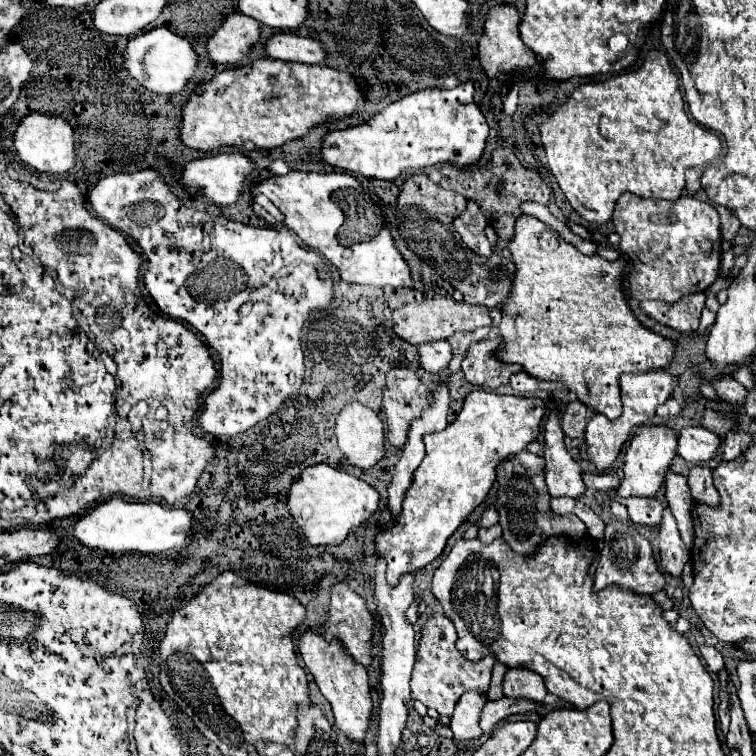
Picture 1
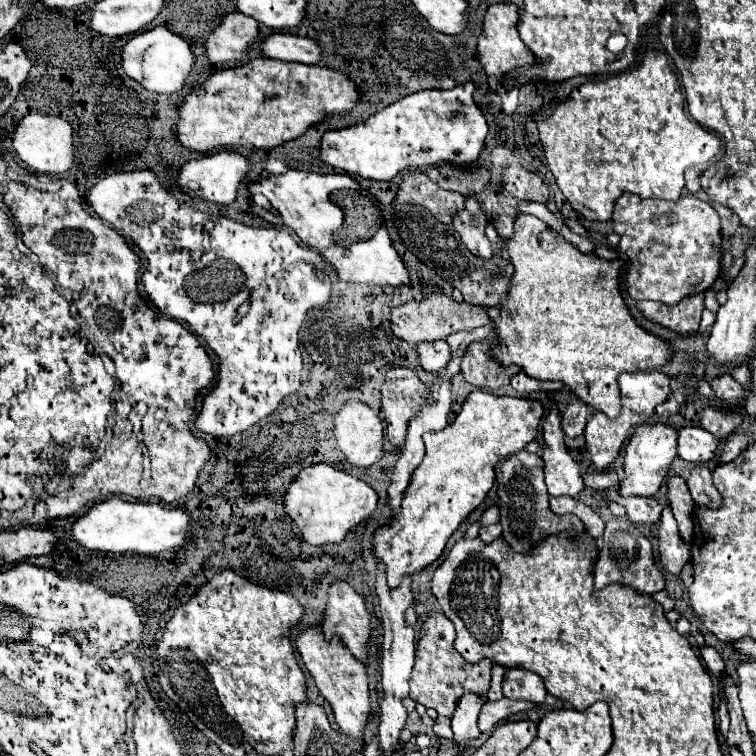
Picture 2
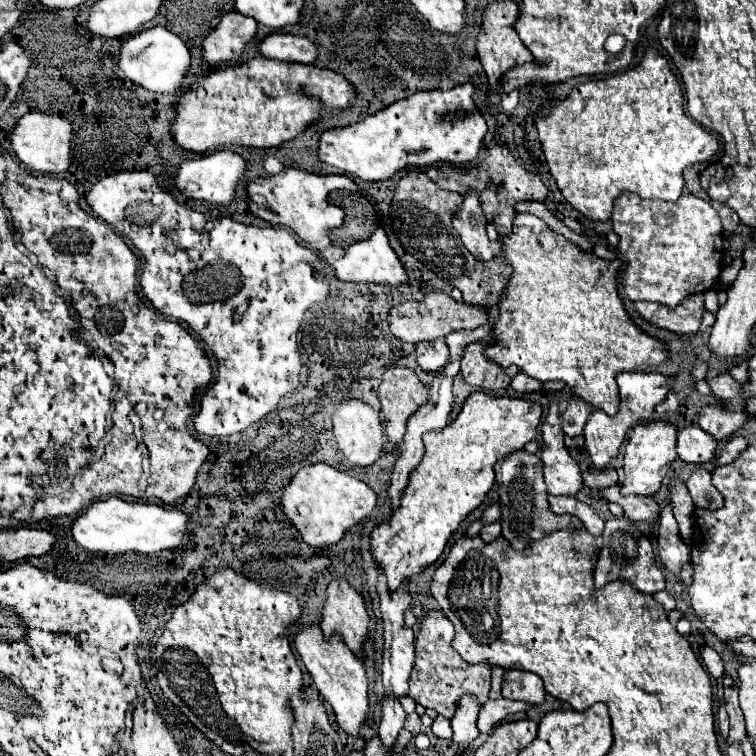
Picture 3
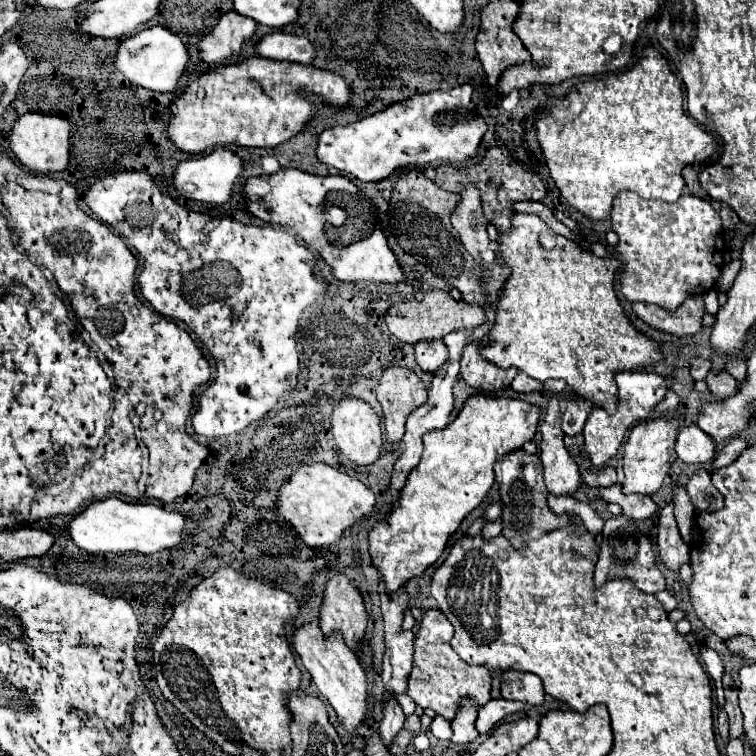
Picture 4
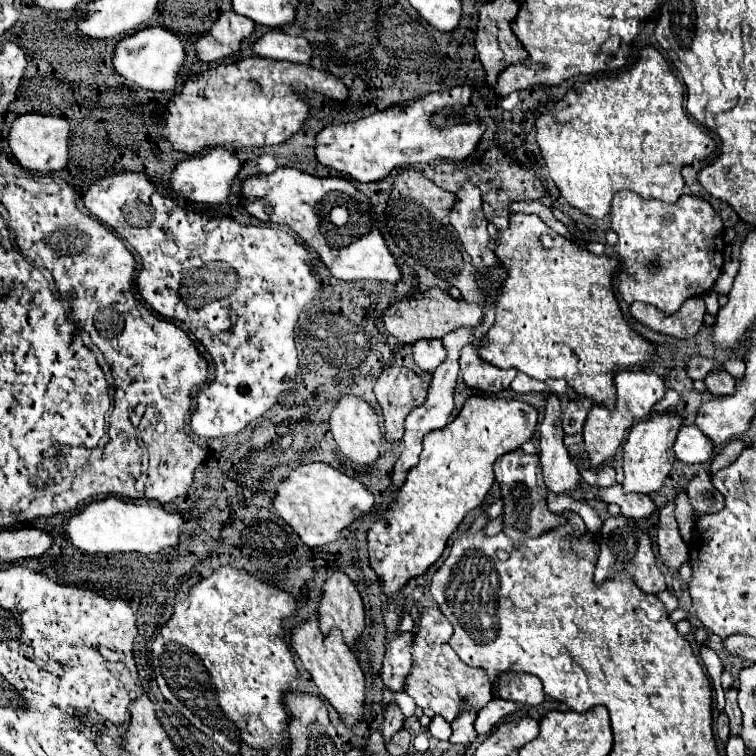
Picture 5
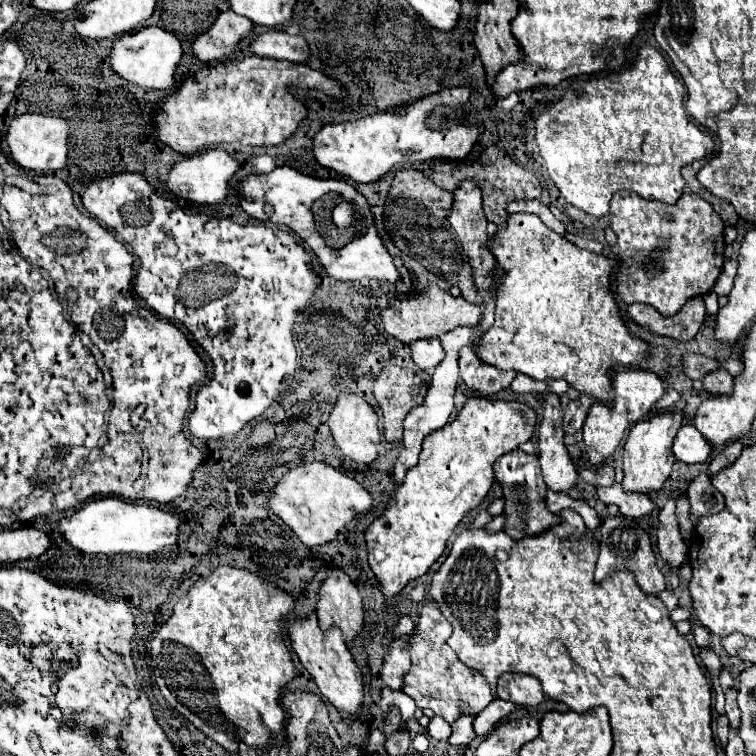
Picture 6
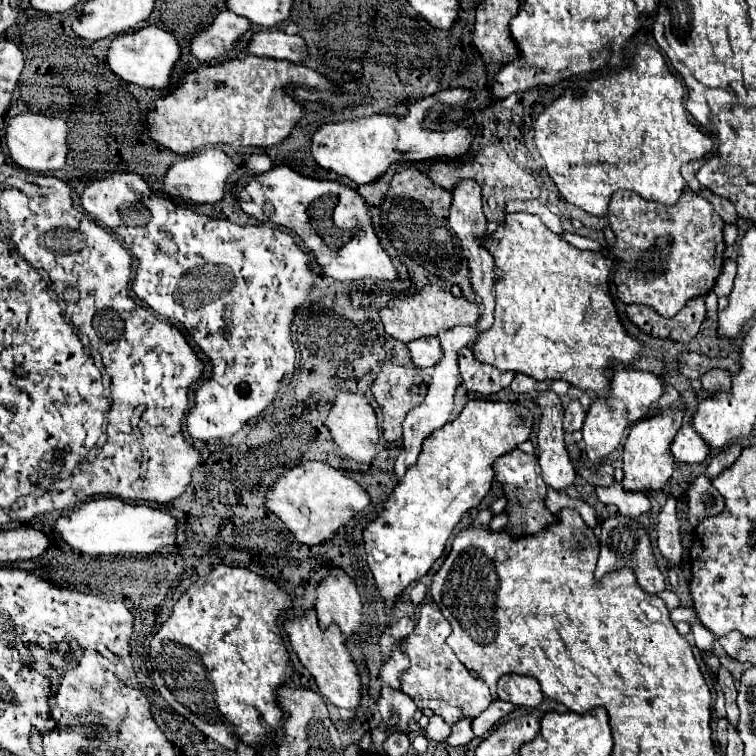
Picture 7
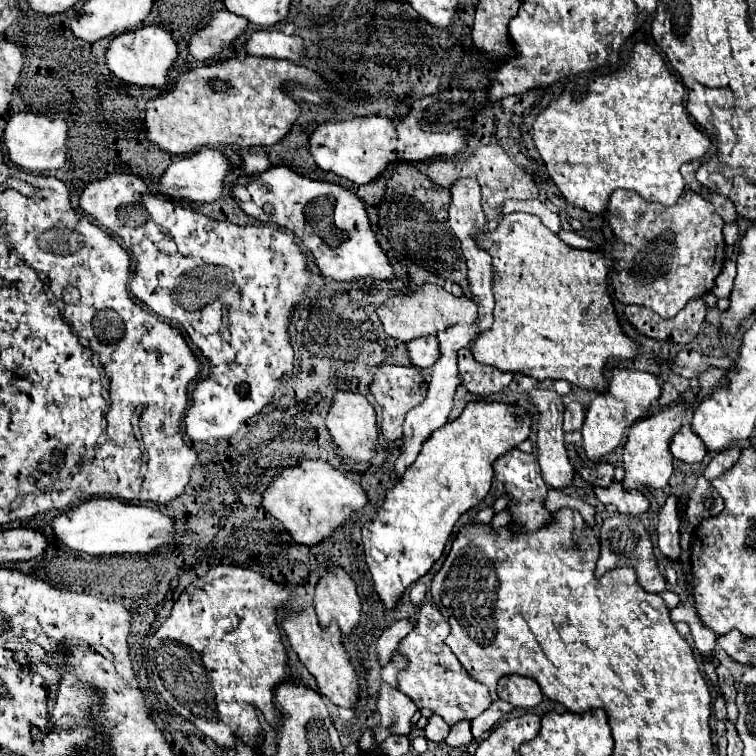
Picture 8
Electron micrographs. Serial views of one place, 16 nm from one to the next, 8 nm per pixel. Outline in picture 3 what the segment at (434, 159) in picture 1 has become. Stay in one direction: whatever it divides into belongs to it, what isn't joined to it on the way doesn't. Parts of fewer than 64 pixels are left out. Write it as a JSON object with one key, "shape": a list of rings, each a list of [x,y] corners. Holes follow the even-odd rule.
{"shape":[[[472,84],[454,86],[452,90],[418,92],[406,100],[348,126],[322,132],[318,142],[320,162],[338,168],[342,174],[360,180],[388,180],[402,170],[430,166],[434,162],[464,164],[478,156],[488,130],[482,114],[472,102]]]}

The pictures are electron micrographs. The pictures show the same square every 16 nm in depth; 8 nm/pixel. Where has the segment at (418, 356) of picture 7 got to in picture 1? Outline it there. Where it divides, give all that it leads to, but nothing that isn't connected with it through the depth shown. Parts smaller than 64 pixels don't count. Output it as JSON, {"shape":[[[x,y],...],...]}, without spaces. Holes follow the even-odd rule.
{"shape":[[[436,340],[436,342],[420,344],[418,354],[420,354],[420,366],[426,372],[440,374],[442,370],[446,370],[446,366],[452,358],[452,348],[448,348],[446,340]]]}

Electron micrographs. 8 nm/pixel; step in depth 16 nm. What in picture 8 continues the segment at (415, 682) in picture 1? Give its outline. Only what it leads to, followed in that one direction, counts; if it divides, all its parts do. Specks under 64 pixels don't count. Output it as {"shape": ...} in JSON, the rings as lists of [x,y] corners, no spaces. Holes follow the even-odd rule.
{"shape":[[[422,602],[418,608],[418,618],[414,630],[400,640],[398,652],[408,660],[408,668],[396,678],[396,690],[406,694],[418,708],[428,708],[434,714],[442,716],[450,726],[462,720],[474,720],[490,706],[490,692],[484,684],[474,682],[458,658],[444,644],[444,638],[450,634],[450,626],[436,608],[436,604]]]}

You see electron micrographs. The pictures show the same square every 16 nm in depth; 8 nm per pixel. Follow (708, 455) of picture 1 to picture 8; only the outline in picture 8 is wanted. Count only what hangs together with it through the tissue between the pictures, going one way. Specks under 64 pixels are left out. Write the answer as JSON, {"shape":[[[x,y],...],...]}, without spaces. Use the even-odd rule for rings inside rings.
{"shape":[[[684,424],[670,440],[670,454],[676,460],[682,462],[702,462],[706,456],[706,446],[702,444],[702,440],[690,430],[688,424]]]}

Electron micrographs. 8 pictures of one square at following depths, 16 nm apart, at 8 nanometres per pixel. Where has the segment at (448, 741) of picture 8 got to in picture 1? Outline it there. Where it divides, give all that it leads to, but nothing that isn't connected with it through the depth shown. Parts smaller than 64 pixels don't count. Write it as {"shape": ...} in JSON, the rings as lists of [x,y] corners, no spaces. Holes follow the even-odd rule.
{"shape":[[[466,692],[460,698],[452,716],[452,724],[450,724],[456,742],[468,742],[482,736],[478,720],[480,720],[480,710],[484,708],[486,702],[488,698],[476,696],[476,692]]]}

